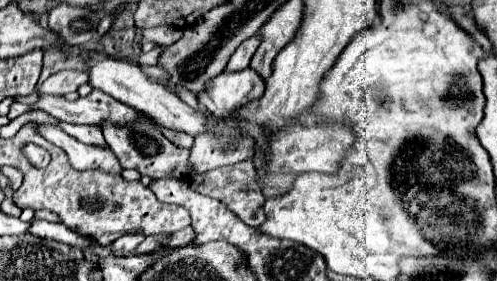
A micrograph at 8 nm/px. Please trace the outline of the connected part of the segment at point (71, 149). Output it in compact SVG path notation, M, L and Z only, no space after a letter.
M38 125L42 137L58 147L62 147L70 159L70 165L78 171L106 171L110 175L120 175L122 167L116 159L116 155L110 149L94 147L94 145L84 145L76 141L74 137L66 135L60 127L54 125Z

